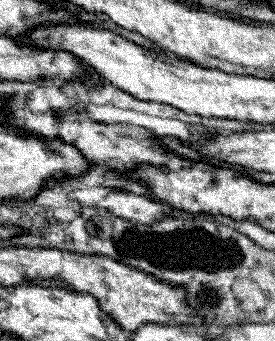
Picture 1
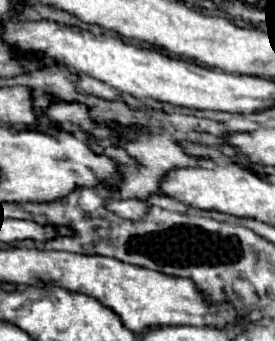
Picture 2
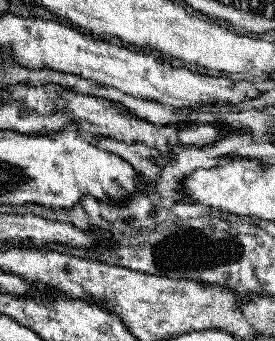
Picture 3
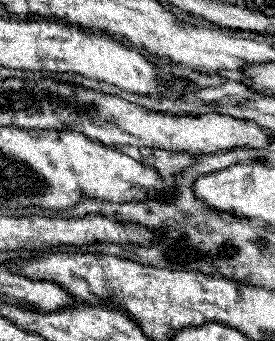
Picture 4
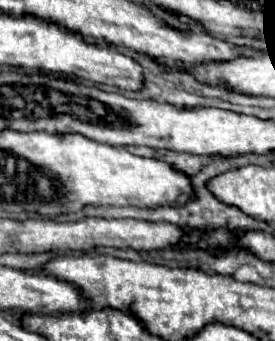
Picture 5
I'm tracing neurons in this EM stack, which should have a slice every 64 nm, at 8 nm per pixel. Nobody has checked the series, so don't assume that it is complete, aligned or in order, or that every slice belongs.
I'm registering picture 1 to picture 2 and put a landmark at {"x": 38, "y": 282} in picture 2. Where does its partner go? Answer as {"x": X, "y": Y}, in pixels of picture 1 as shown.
{"x": 37, "y": 283}

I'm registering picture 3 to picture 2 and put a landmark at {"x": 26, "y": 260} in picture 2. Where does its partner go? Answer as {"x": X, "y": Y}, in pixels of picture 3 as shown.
{"x": 27, "y": 256}

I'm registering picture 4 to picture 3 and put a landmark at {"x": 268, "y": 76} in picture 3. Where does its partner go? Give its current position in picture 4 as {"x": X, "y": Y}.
{"x": 270, "y": 76}

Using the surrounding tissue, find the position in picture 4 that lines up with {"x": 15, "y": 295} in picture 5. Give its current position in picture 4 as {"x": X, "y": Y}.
{"x": 15, "y": 297}

